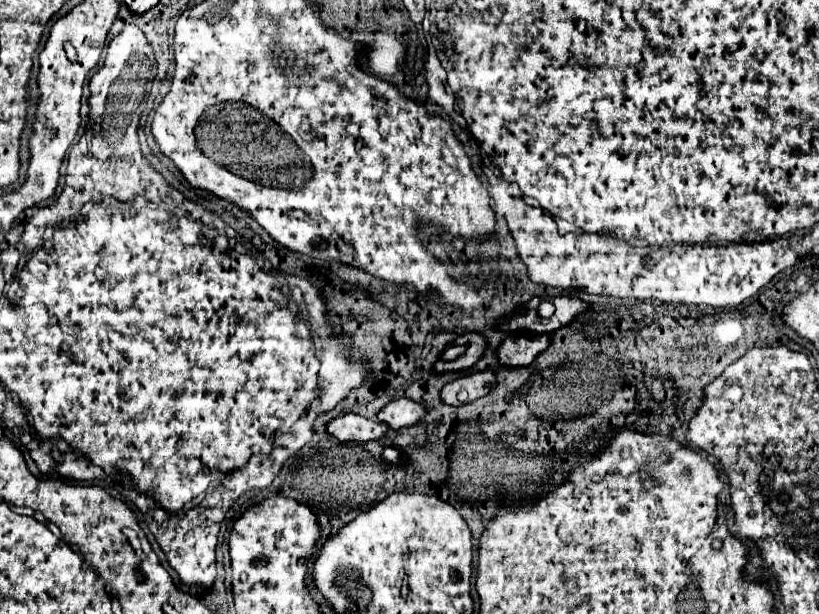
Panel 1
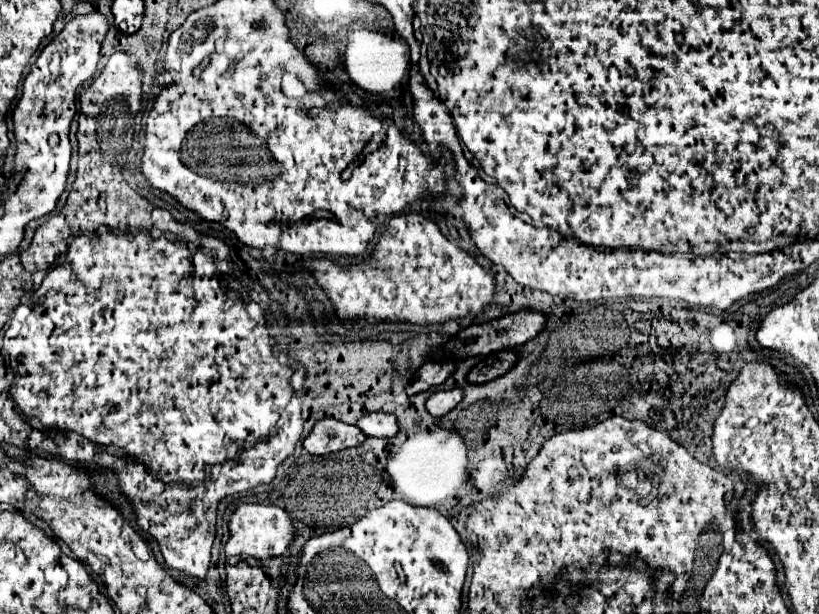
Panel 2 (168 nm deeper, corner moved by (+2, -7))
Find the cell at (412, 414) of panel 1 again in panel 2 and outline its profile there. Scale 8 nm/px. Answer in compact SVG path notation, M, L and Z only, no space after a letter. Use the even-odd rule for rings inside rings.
M385 411L369 413L357 421L357 427L365 431L367 437L395 437L399 433L399 423L397 417Z

